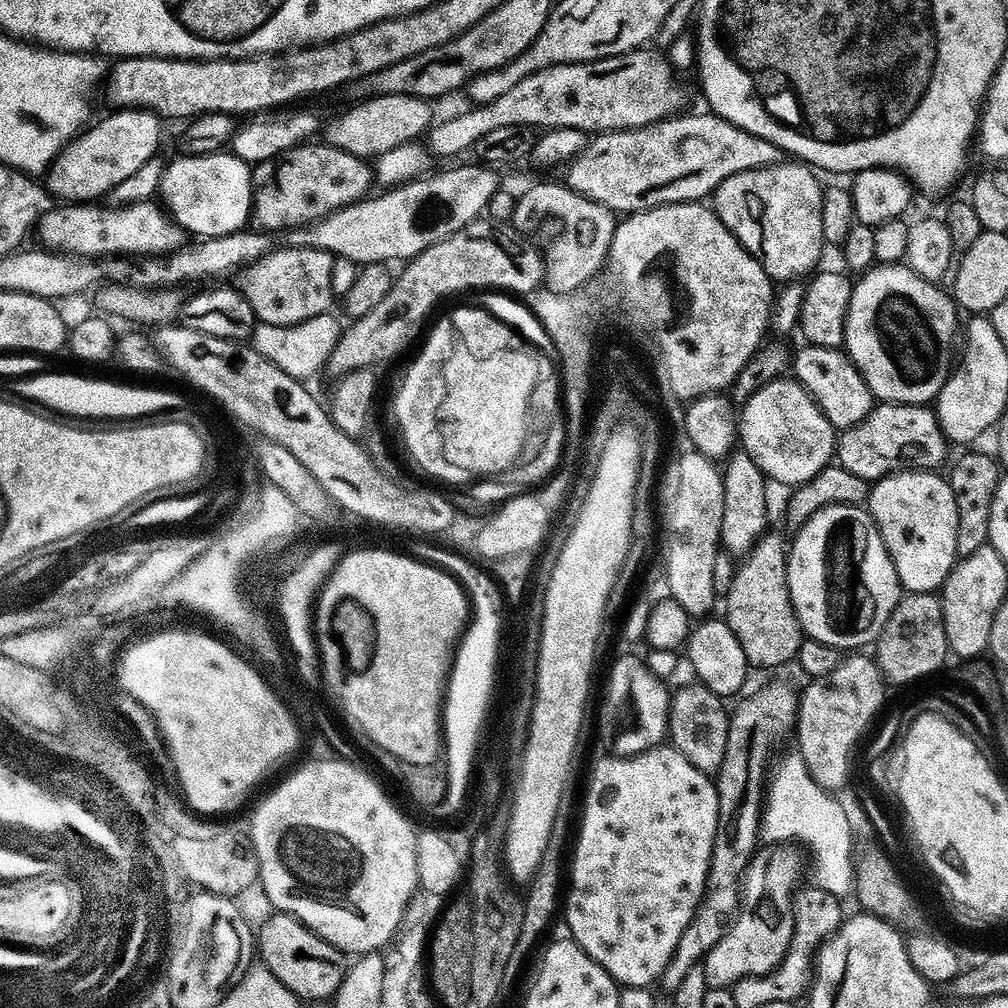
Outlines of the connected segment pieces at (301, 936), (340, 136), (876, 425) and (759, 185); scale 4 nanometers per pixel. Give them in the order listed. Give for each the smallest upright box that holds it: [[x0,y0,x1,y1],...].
[[260,914,350,1002],[322,96,434,161],[836,403,950,482],[714,162,826,282]]

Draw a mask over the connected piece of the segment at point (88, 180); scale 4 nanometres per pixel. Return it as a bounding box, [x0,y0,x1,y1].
[46,110,165,202]

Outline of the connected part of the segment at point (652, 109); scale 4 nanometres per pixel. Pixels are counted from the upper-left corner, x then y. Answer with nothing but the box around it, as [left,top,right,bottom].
[426,50,684,160]

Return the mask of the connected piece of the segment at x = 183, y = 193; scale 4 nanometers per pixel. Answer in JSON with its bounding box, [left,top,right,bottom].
[162,150,254,238]

